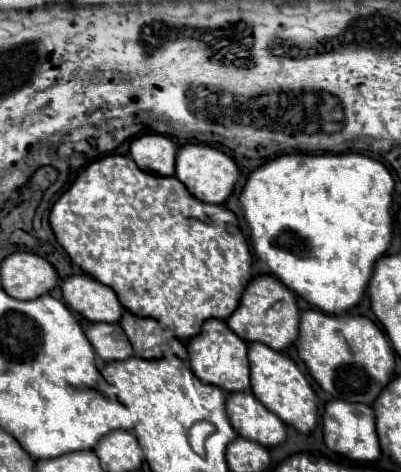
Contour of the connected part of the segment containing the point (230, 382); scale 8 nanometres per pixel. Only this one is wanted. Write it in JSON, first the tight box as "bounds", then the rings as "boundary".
{"bounds":[189,320,249,392],"boundary":[[[205,320],[201,334],[195,336],[189,344],[189,362],[193,374],[203,384],[219,386],[225,392],[247,392],[249,390],[249,362],[247,362],[247,344],[229,330],[225,320]]]}

